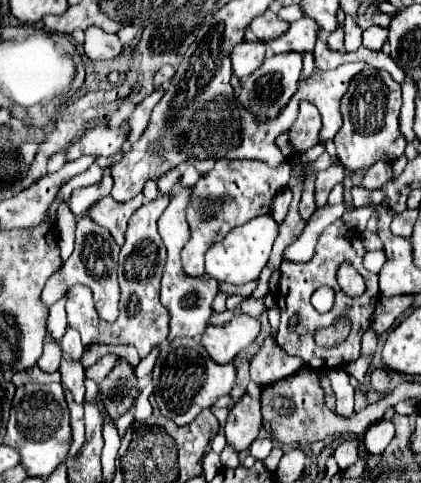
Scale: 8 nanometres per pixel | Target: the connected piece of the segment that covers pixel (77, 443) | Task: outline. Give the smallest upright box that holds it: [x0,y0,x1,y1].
[64,391,84,457]

